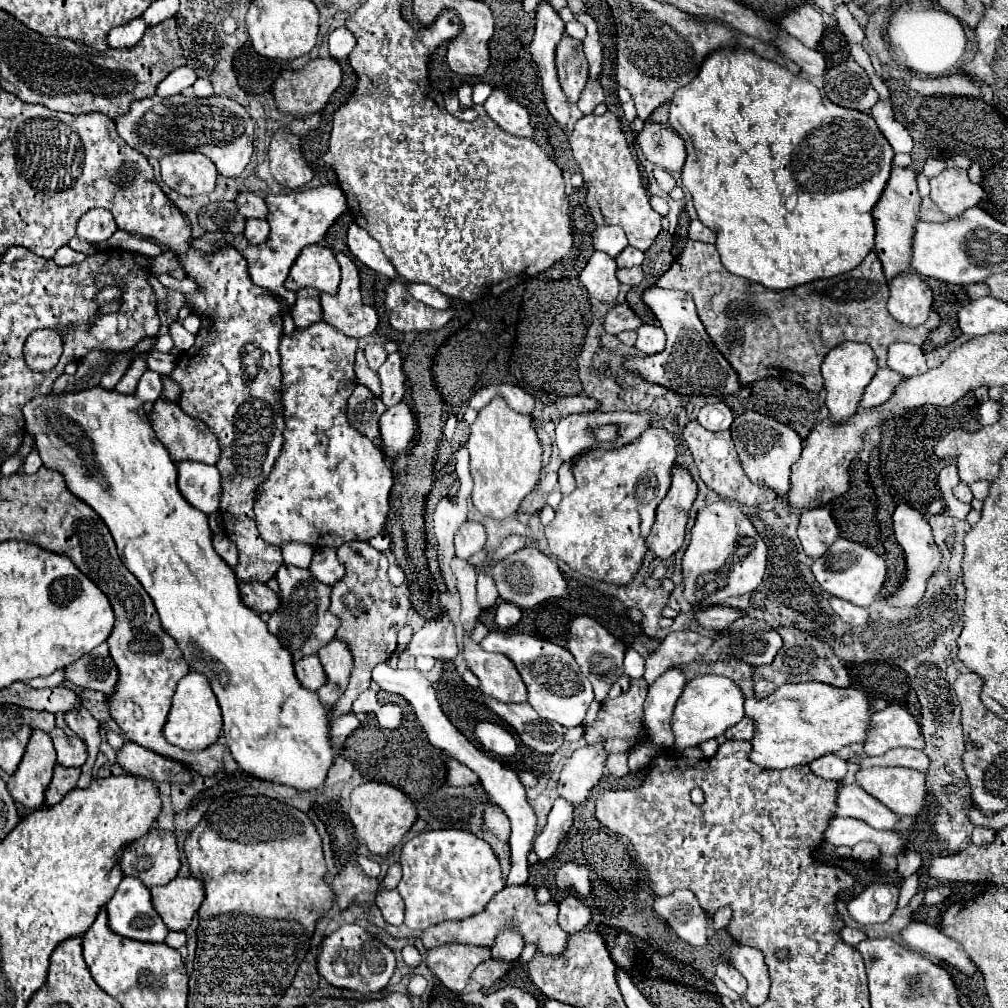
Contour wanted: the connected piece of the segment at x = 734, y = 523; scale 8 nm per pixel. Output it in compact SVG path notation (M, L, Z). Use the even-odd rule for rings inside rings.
M719 501L699 509L695 525L691 529L691 543L683 555L683 597L695 609L709 609L733 595L745 595L755 591L765 575L767 547L749 517L727 501ZM731 563L729 571L721 571Z

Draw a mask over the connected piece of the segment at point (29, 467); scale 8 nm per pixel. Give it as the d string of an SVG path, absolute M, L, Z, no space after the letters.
M31 451L31 453L27 455L25 463L23 463L23 469L25 469L25 473L29 473L29 475L31 475L31 473L37 473L41 465L43 465L43 461L41 461L39 453L37 453L37 451Z

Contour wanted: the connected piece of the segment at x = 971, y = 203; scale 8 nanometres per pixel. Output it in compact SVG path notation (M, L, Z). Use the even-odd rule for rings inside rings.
M945 169L939 177L931 179L931 199L949 217L959 217L963 211L975 207L983 197L983 189L967 177L965 169Z

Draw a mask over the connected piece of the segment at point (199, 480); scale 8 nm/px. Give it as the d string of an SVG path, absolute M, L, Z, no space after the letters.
M181 461L179 469L179 491L183 497L195 505L199 511L211 515L219 509L221 497L221 477L217 467L197 463L197 461Z

